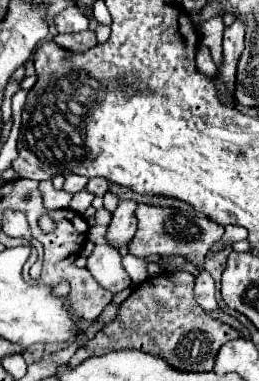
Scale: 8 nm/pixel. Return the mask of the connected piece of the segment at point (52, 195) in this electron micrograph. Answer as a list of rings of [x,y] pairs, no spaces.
[[[51,181],[39,183],[39,189],[43,193],[43,199],[45,199],[47,209],[65,209],[65,207],[69,207],[69,201],[71,201],[73,195],[69,195],[65,191],[57,191]]]

